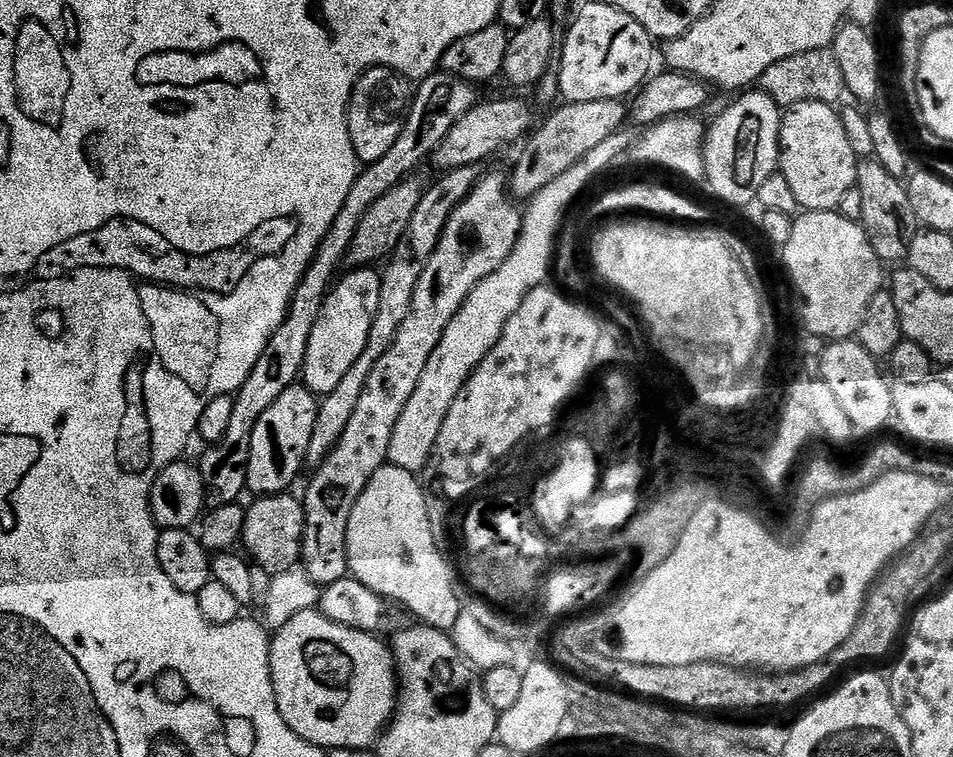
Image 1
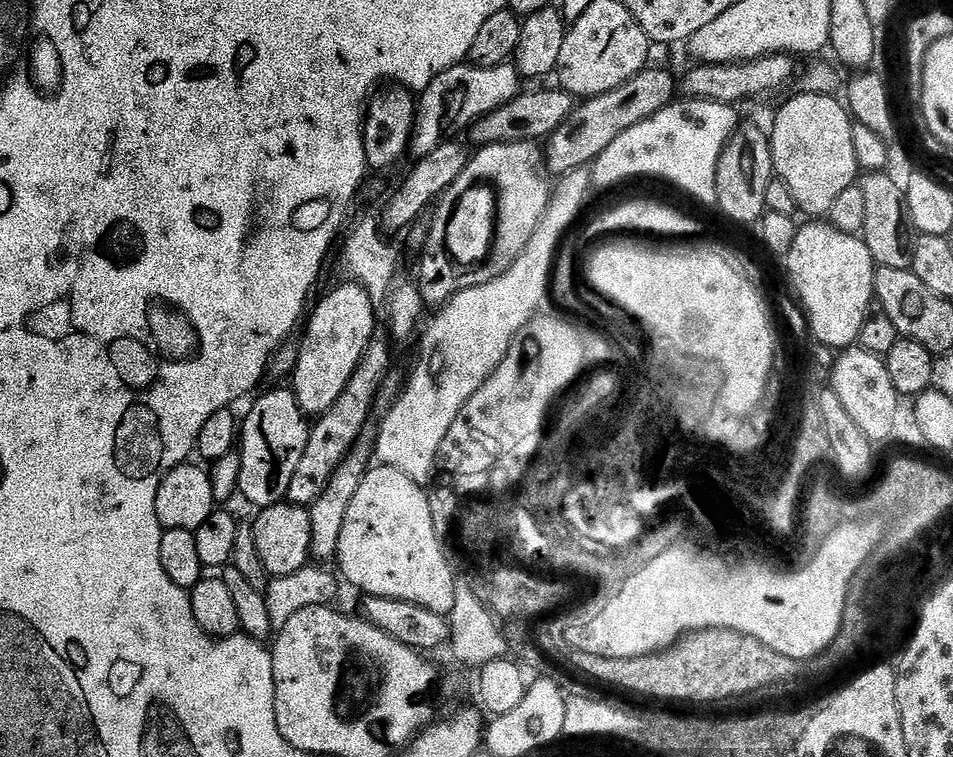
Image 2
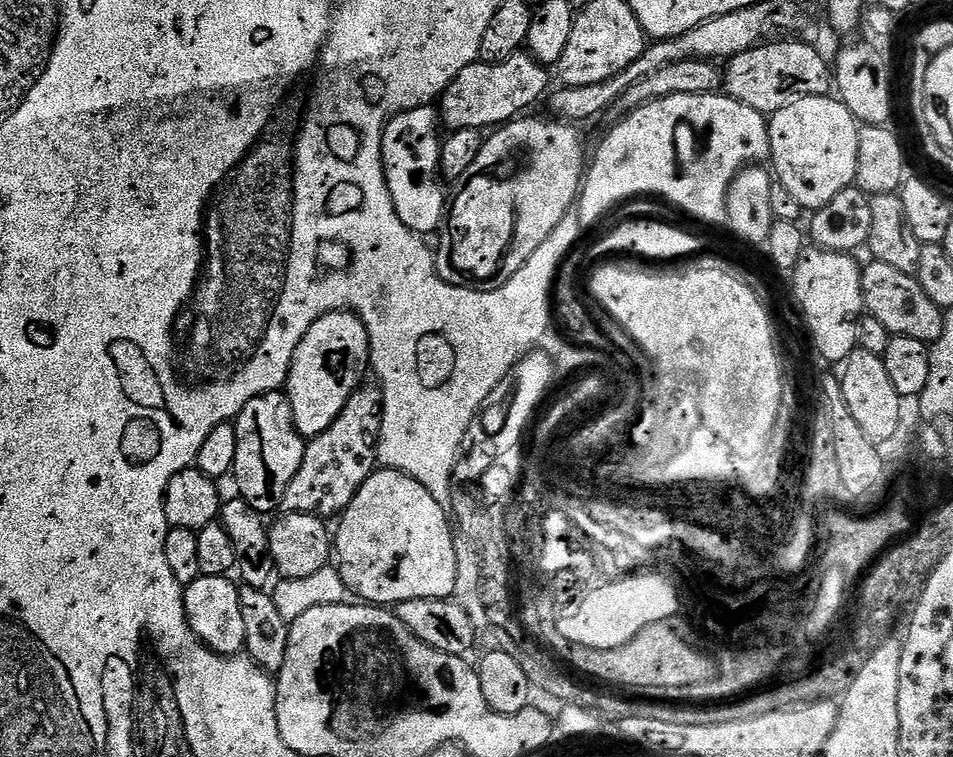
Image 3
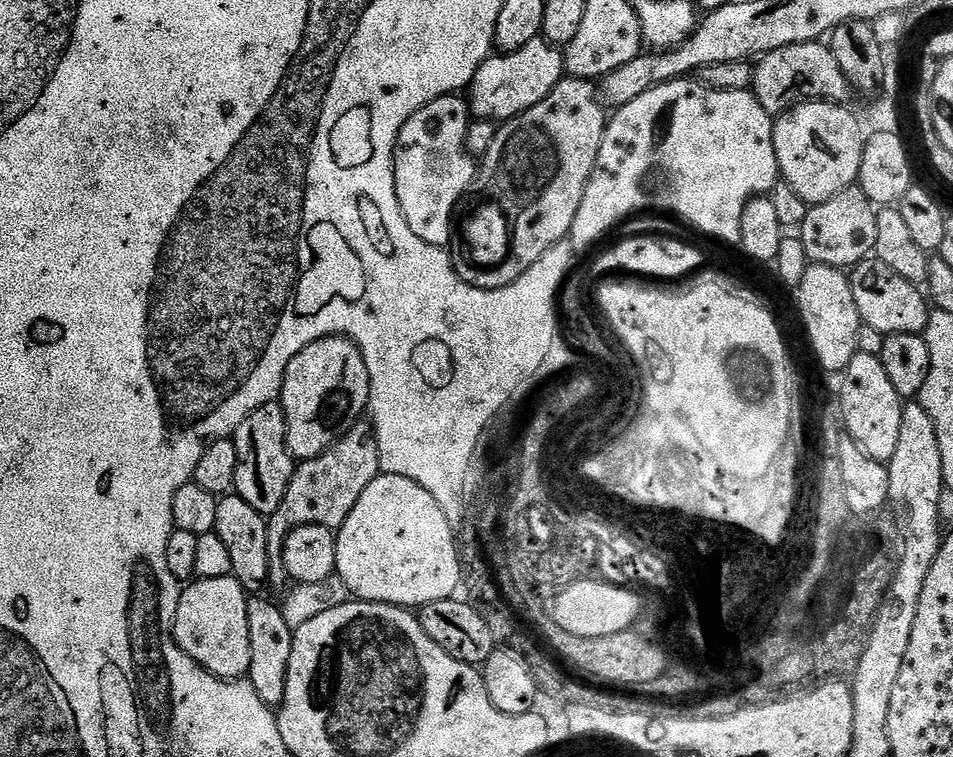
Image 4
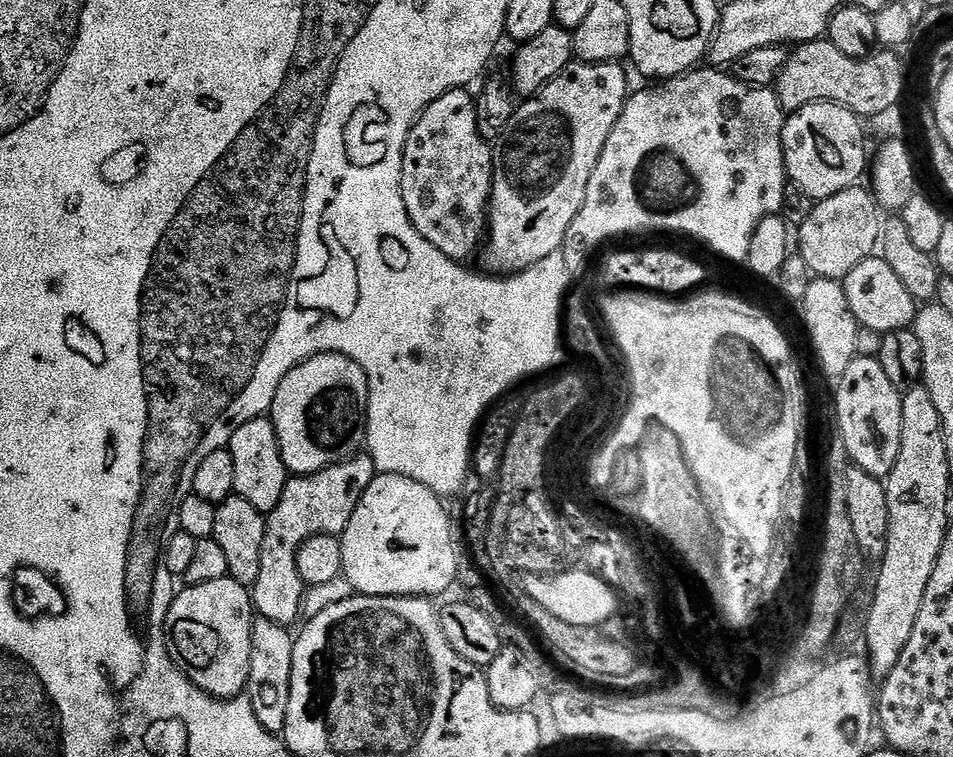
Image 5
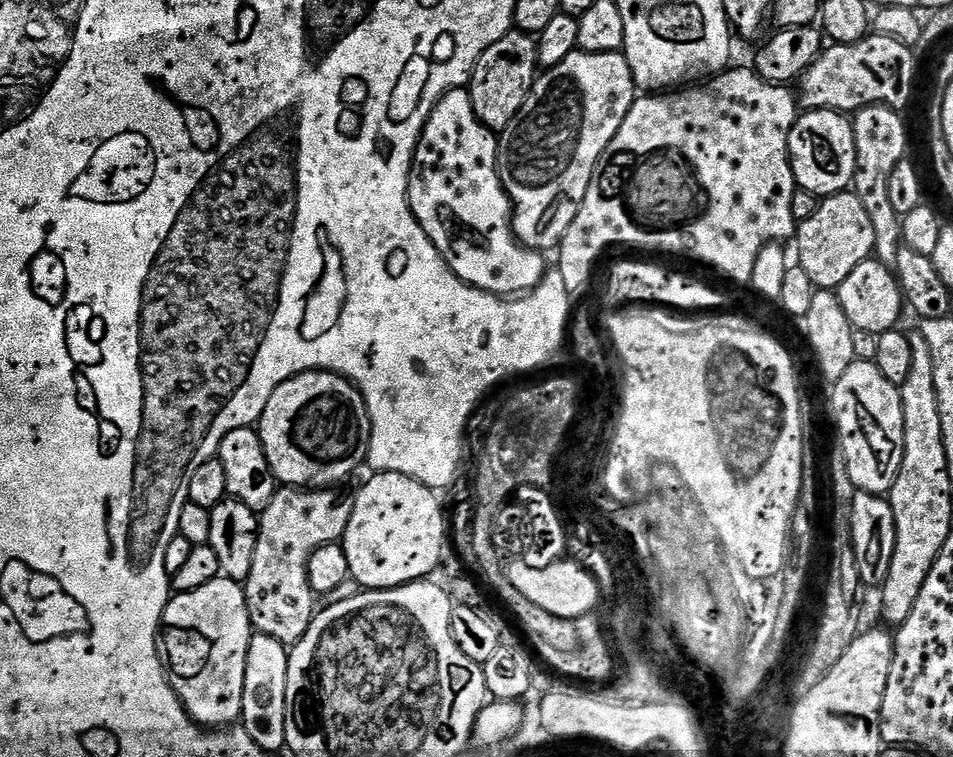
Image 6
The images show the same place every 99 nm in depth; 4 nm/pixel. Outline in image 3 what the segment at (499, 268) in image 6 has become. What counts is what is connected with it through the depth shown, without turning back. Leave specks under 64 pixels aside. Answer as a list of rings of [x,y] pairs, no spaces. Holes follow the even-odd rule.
[[[432,106],[398,112],[388,118],[381,136],[384,181],[400,221],[417,234],[435,233],[444,218],[446,188],[441,180],[442,121]]]

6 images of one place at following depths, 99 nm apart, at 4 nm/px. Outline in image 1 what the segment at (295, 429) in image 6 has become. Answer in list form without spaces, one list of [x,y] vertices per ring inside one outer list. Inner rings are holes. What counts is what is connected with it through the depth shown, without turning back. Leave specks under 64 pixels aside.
[[[356,266],[346,272],[331,285],[328,297],[324,299],[304,359],[302,383],[320,398],[329,396],[334,386],[338,386],[338,382],[342,382],[342,377],[349,372],[350,366],[358,362],[358,354],[362,354],[366,338],[370,338],[374,314],[378,314],[380,272],[372,266]]]

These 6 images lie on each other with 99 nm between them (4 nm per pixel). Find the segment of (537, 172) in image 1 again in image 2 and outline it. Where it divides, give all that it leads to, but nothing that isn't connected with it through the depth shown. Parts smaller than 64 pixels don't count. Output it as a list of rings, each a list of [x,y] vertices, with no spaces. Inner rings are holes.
[[[649,66],[622,86],[577,103],[563,126],[547,137],[546,147],[543,149],[547,171],[553,177],[563,178],[570,172],[587,169],[600,157],[602,150],[606,150],[606,146],[610,146],[610,142],[618,138],[618,134],[658,114],[658,110],[673,103],[677,94],[677,77],[672,77],[664,68]]]

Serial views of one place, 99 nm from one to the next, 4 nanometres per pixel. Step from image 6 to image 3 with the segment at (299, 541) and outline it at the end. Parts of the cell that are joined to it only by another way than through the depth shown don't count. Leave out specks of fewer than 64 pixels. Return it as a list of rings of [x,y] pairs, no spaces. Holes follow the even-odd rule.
[[[361,383],[350,402],[342,406],[342,414],[322,434],[311,437],[304,445],[302,466],[290,478],[286,494],[282,494],[279,511],[301,512],[321,518],[339,517],[356,497],[356,491],[372,477],[378,468],[380,420],[384,416],[384,392],[379,383]]]

